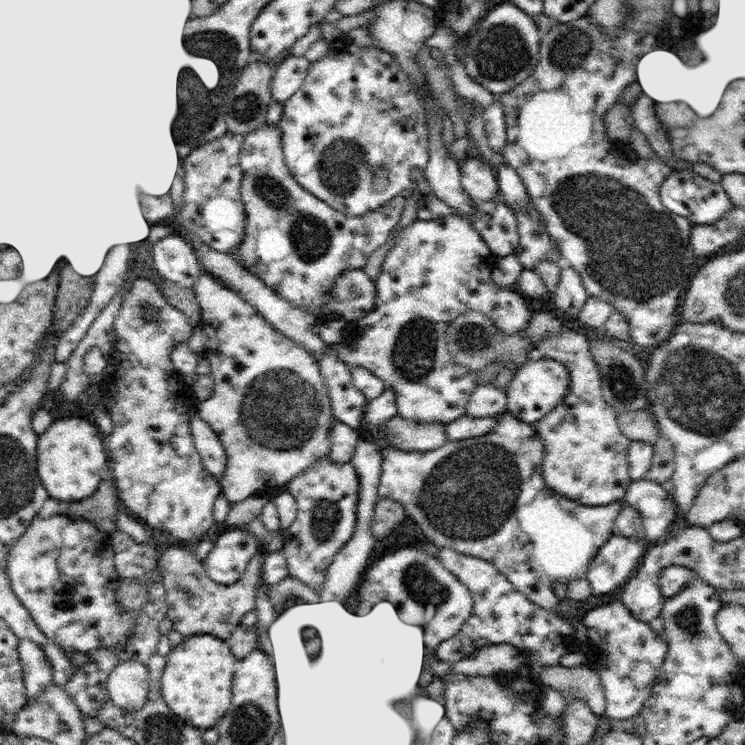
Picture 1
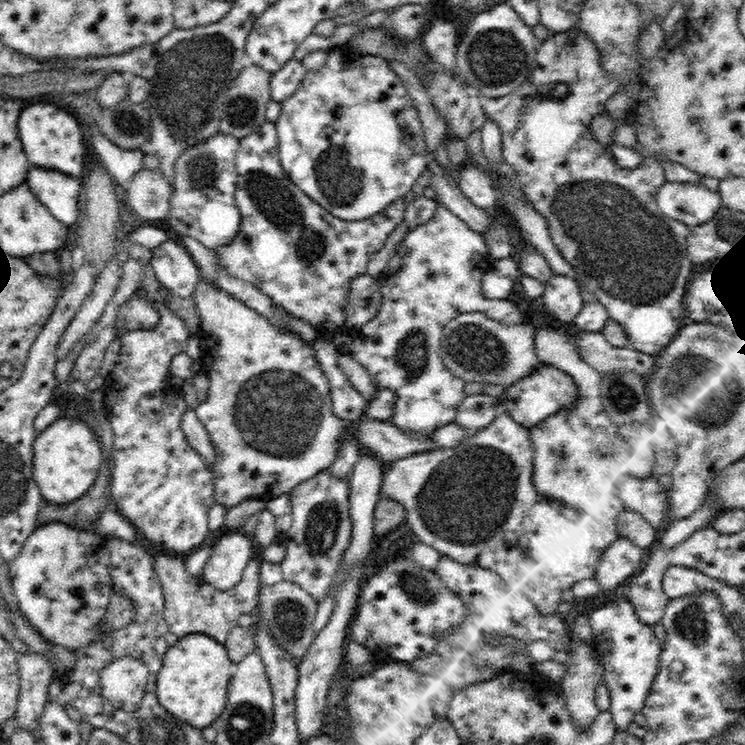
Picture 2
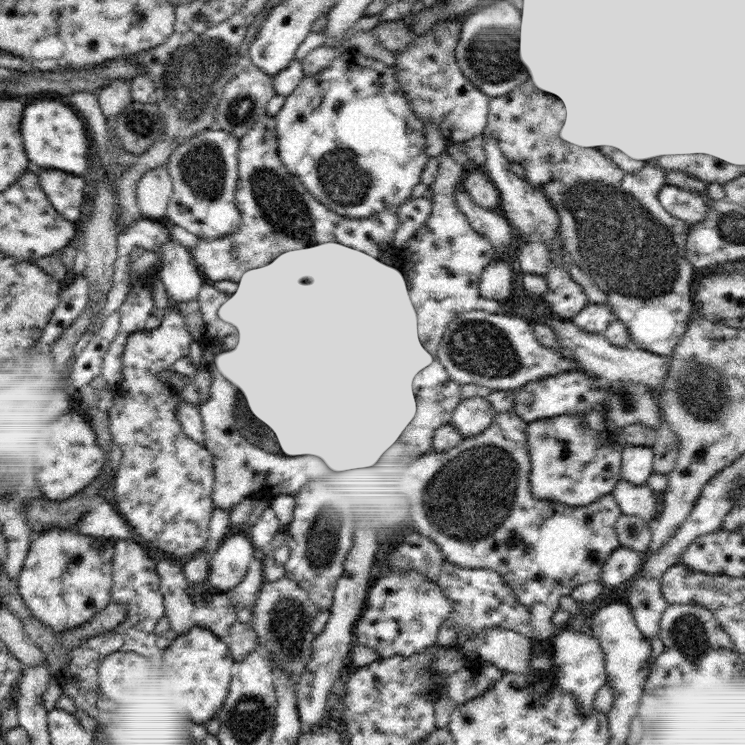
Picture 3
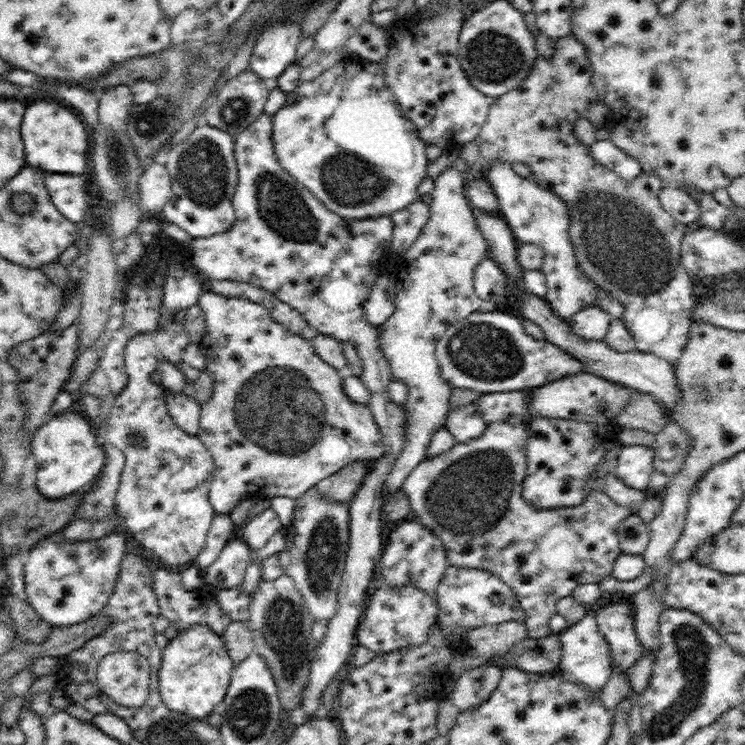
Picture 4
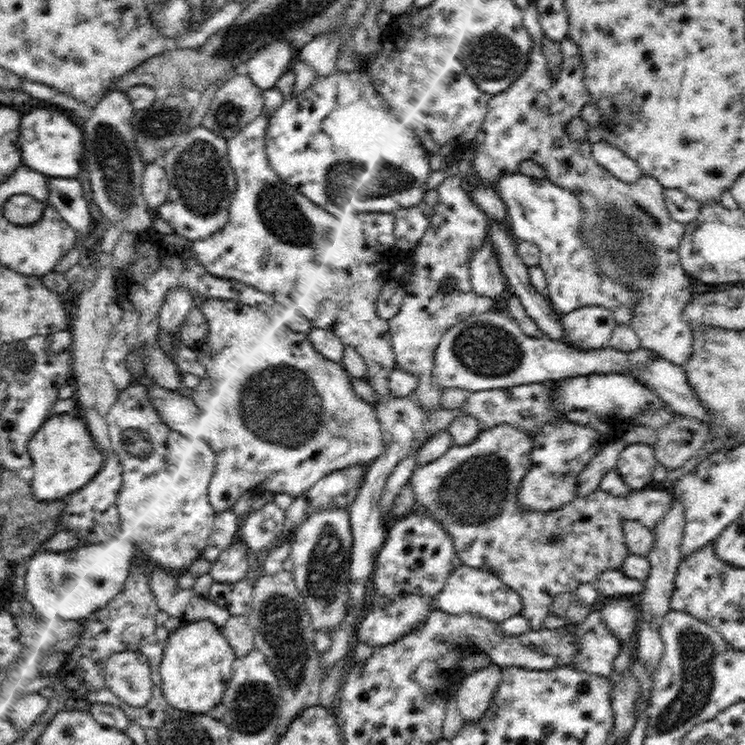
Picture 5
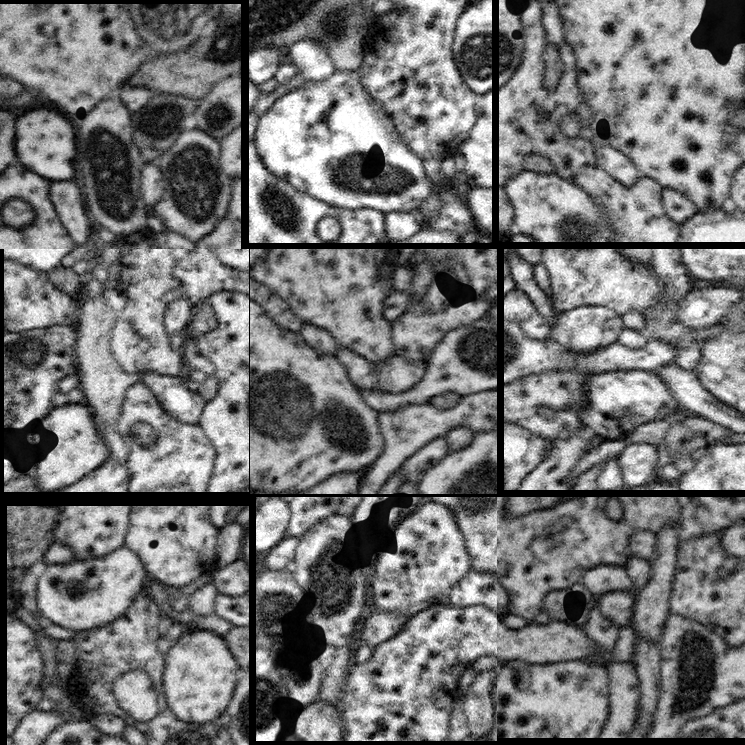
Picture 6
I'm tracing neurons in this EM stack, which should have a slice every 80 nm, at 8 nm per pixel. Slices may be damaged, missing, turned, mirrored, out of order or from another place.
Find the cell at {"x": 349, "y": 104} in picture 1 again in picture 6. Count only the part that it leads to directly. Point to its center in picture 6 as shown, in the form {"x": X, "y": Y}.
{"x": 328, "y": 138}

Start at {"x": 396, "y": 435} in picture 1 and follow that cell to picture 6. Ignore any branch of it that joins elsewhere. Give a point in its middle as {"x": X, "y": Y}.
{"x": 283, "y": 417}

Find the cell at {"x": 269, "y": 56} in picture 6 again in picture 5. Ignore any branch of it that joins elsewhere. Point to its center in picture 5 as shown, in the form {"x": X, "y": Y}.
{"x": 276, "y": 59}

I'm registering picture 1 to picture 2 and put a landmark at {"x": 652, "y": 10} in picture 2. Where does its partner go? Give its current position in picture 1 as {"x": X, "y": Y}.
{"x": 655, "y": 7}

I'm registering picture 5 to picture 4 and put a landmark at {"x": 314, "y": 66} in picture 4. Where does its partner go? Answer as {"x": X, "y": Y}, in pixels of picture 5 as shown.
{"x": 312, "y": 69}

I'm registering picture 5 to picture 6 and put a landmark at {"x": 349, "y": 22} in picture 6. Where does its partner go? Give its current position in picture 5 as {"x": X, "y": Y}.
{"x": 353, "y": 31}

